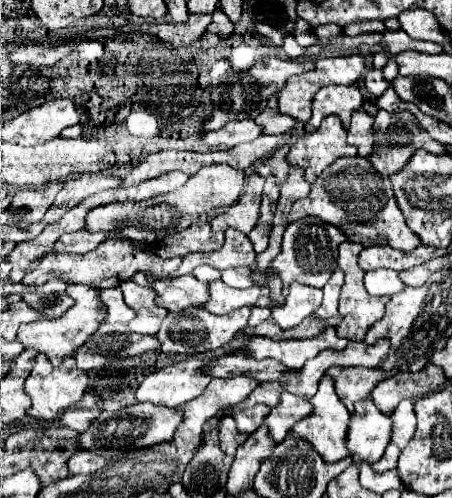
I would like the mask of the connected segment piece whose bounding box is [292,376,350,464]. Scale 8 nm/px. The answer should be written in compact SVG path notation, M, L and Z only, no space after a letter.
M324 376L322 382L320 382L320 388L318 392L310 398L312 406L314 406L314 412L300 420L292 432L298 436L298 438L304 438L306 442L310 442L314 446L314 450L322 456L322 460L326 464L334 464L334 462L340 462L344 458L350 456L350 452L346 450L346 430L348 430L348 422L350 422L350 412L346 410L346 406L340 402L340 398L336 396L334 392L334 382L332 378Z

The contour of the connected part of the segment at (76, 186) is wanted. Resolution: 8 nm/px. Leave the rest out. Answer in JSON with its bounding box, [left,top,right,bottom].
[42,174,97,224]

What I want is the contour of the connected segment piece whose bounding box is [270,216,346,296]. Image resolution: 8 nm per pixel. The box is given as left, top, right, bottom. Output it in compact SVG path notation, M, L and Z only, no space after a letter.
M302 218L298 222L292 222L286 232L284 232L284 242L282 242L282 252L272 260L274 270L278 270L282 282L284 282L284 290L282 294L286 296L286 288L292 282L302 282L302 284L312 284L322 288L330 274L336 270L336 254L334 250L340 246L340 242L344 242L346 236L334 228L332 224L326 224L318 218Z

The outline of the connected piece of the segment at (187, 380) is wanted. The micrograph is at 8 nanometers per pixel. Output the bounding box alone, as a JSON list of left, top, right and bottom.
[136,358,212,408]

